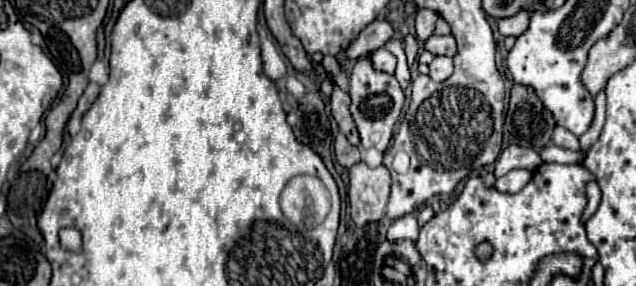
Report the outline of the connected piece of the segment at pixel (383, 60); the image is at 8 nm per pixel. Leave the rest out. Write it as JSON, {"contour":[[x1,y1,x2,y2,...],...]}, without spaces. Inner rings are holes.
{"contour":[[378,48,374,54,370,54,370,62,376,70,386,72,386,74,394,74,396,68,396,56,390,54,386,48]]}

